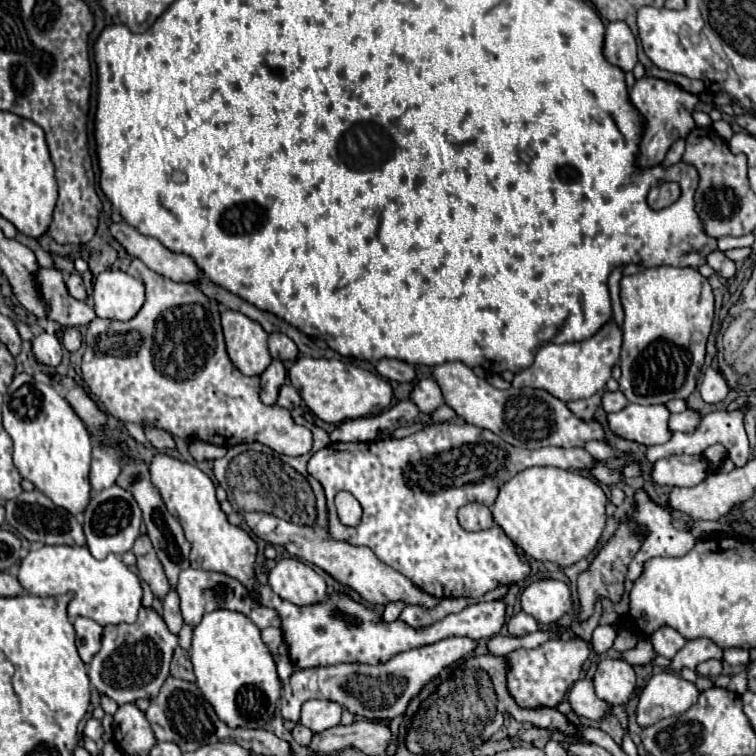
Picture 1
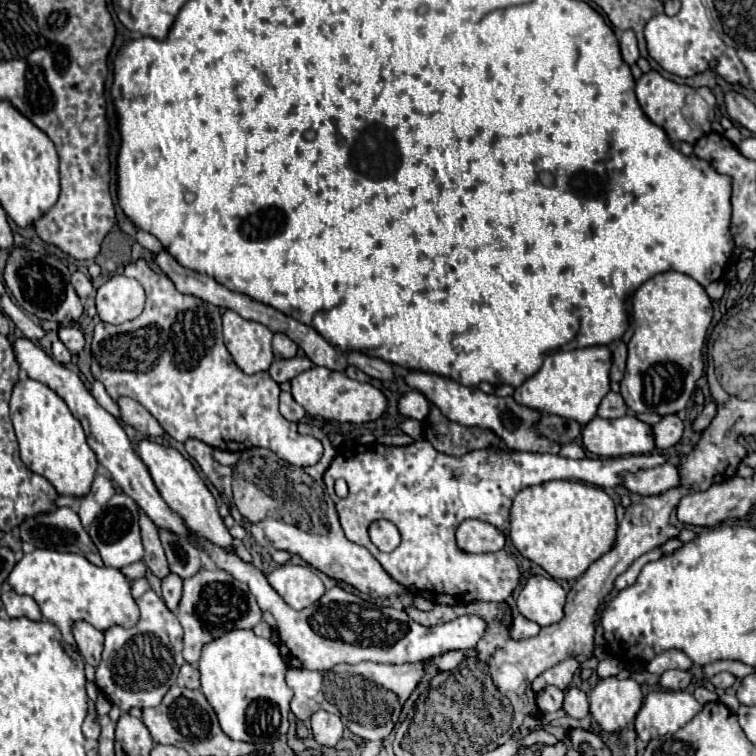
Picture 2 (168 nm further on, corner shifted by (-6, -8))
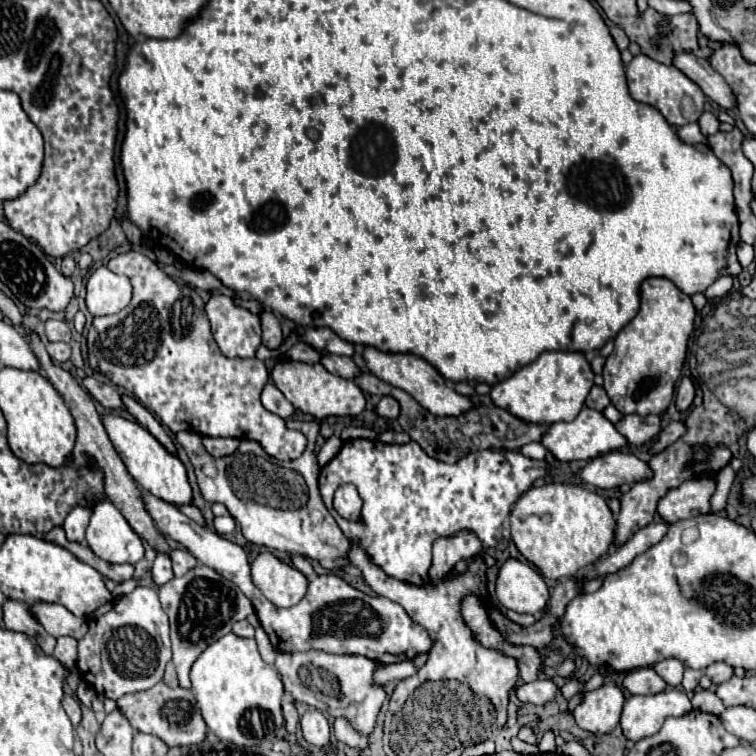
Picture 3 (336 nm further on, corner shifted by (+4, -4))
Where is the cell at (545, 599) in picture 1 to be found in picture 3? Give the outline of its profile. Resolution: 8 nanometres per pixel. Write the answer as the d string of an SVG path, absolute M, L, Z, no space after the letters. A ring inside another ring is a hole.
M507 559L499 567L495 593L501 605L517 613L537 615L549 601L549 589L539 571L517 559Z

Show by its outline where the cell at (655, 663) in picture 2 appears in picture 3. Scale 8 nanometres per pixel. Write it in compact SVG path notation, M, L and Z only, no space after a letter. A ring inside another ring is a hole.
M665 659L657 665L653 665L653 669L657 671L657 675L661 675L661 679L665 679L667 685L671 687L679 687L681 679L683 679L683 665L679 659Z

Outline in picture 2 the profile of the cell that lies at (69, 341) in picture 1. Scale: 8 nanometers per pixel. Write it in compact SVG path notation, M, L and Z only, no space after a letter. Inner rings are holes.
M61 327L59 329L59 339L63 341L63 345L73 355L77 355L83 349L83 345L85 345L85 337L83 337L83 333L77 327Z

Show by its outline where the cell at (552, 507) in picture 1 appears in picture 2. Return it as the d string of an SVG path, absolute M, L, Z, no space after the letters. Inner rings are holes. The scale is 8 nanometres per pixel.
M547 481L525 487L513 499L509 537L515 549L543 567L553 579L577 579L615 543L617 519L613 499L595 485L579 481Z

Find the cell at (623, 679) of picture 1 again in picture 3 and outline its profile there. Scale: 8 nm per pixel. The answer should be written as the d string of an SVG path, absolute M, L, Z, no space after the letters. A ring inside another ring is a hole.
M615 683L583 695L583 703L573 711L577 725L593 735L607 735L619 725L625 695Z

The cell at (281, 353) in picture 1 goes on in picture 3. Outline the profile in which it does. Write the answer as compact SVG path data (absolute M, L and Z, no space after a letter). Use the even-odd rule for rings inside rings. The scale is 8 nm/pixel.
M265 309L259 317L261 317L261 329L263 329L263 345L267 345L269 349L279 347L283 343L279 317L271 309Z

